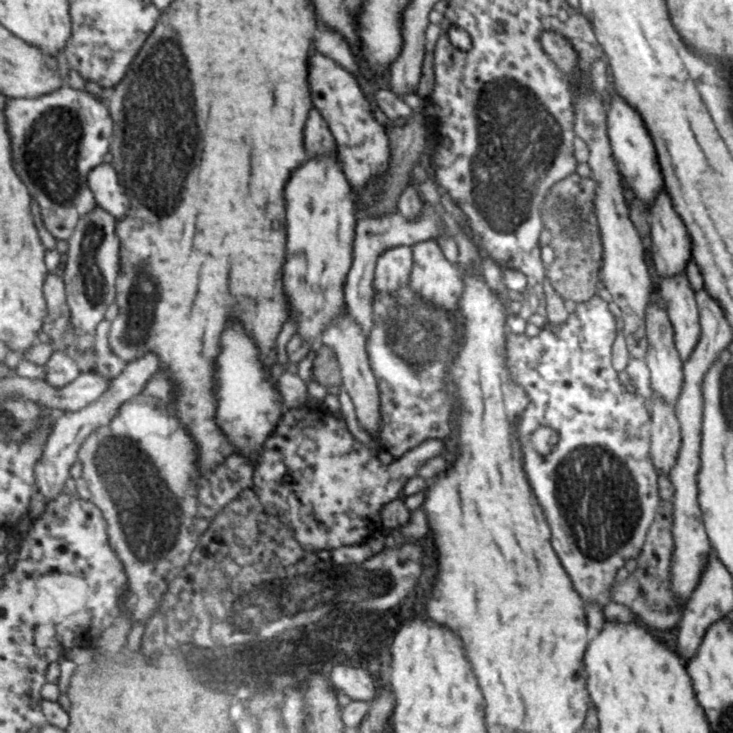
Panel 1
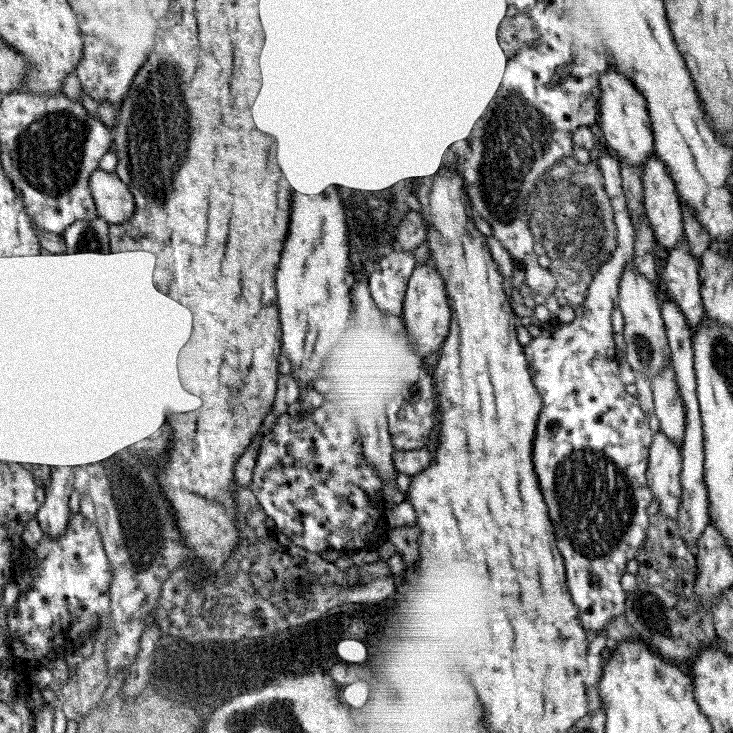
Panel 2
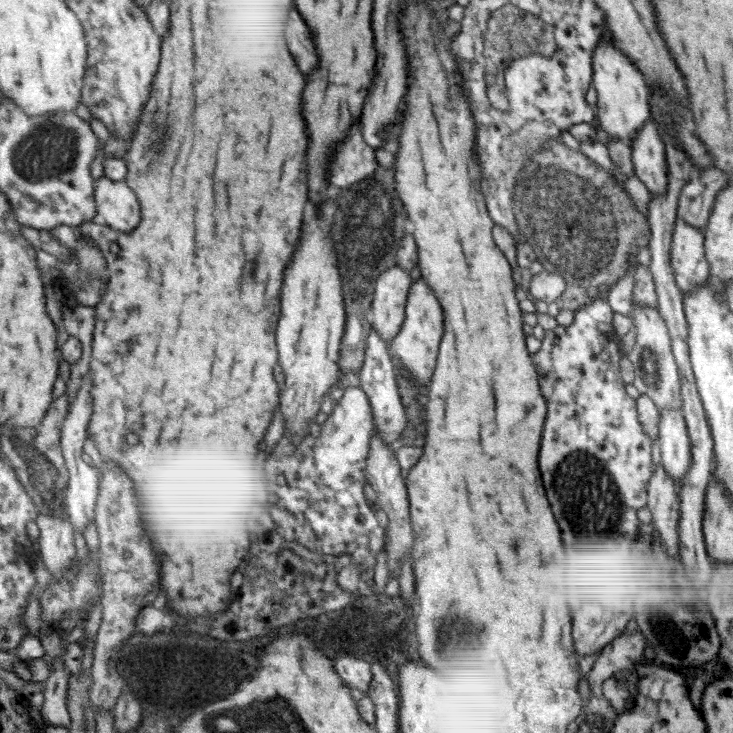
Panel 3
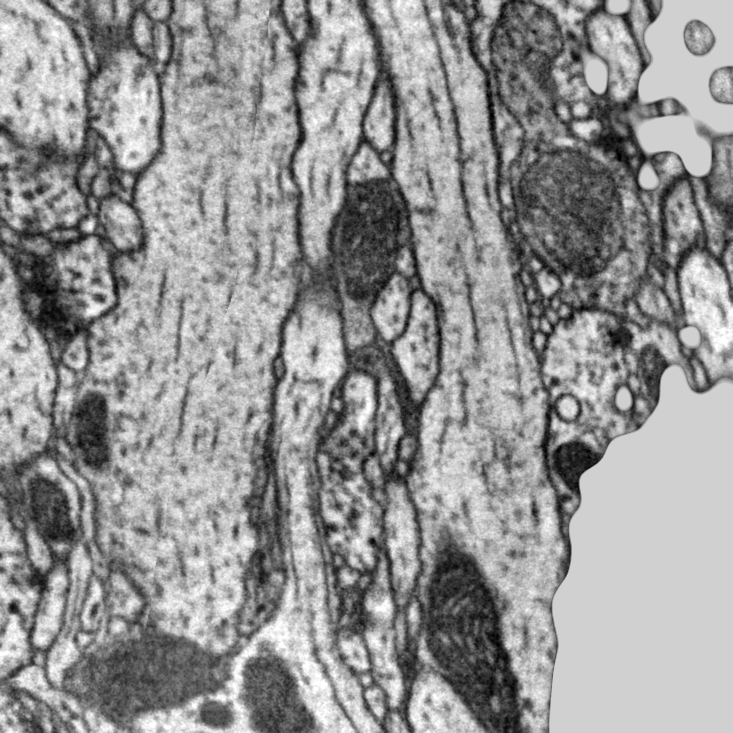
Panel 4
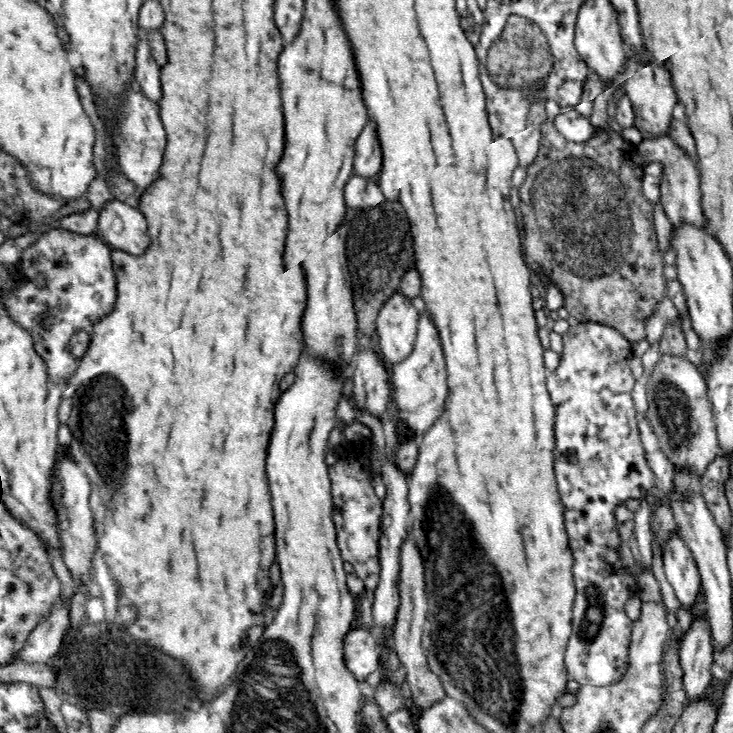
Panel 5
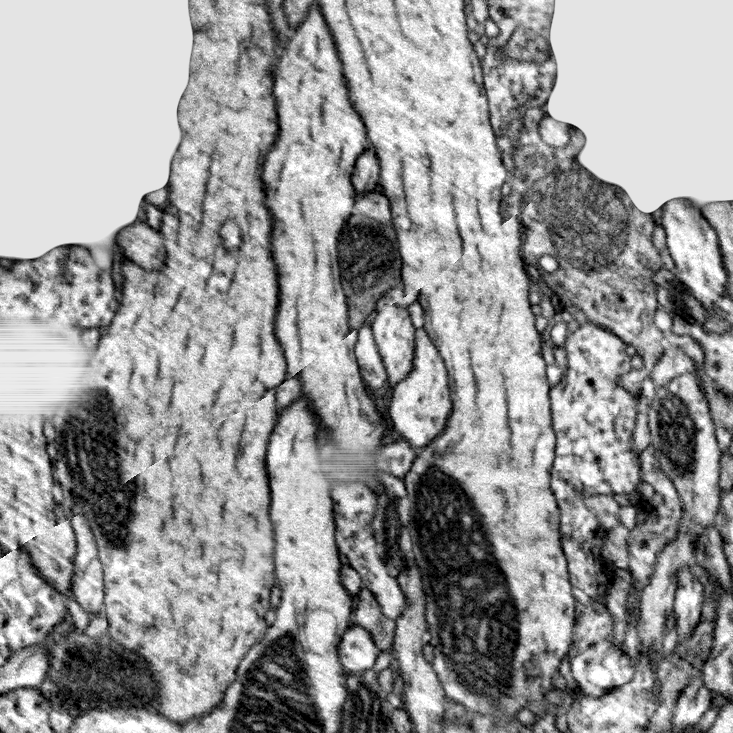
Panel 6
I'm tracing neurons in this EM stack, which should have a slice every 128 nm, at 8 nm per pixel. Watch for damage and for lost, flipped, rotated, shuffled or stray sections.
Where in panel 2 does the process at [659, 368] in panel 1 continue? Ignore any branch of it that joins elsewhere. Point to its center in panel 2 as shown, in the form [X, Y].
[669, 410]

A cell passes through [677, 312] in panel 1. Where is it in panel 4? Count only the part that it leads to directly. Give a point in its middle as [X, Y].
[683, 227]

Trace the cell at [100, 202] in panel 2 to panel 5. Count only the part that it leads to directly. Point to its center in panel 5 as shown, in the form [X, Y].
[126, 228]

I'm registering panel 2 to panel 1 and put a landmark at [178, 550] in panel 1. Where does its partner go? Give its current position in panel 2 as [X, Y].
[178, 550]

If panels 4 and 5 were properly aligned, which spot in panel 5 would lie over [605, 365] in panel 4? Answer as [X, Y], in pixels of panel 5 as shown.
[610, 372]

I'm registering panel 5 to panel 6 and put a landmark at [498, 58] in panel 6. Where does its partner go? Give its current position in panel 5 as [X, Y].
[498, 57]

